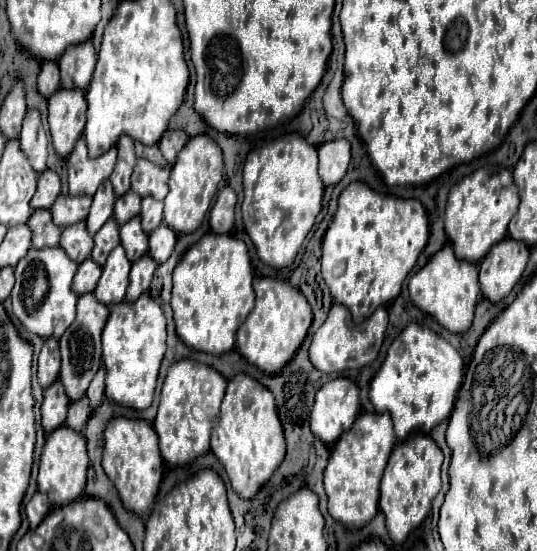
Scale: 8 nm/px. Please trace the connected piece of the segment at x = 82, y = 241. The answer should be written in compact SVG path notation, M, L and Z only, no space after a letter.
M76 222L68 228L64 228L62 236L60 236L60 246L70 256L70 260L74 260L78 264L84 262L92 252L92 236L88 234L86 224Z

